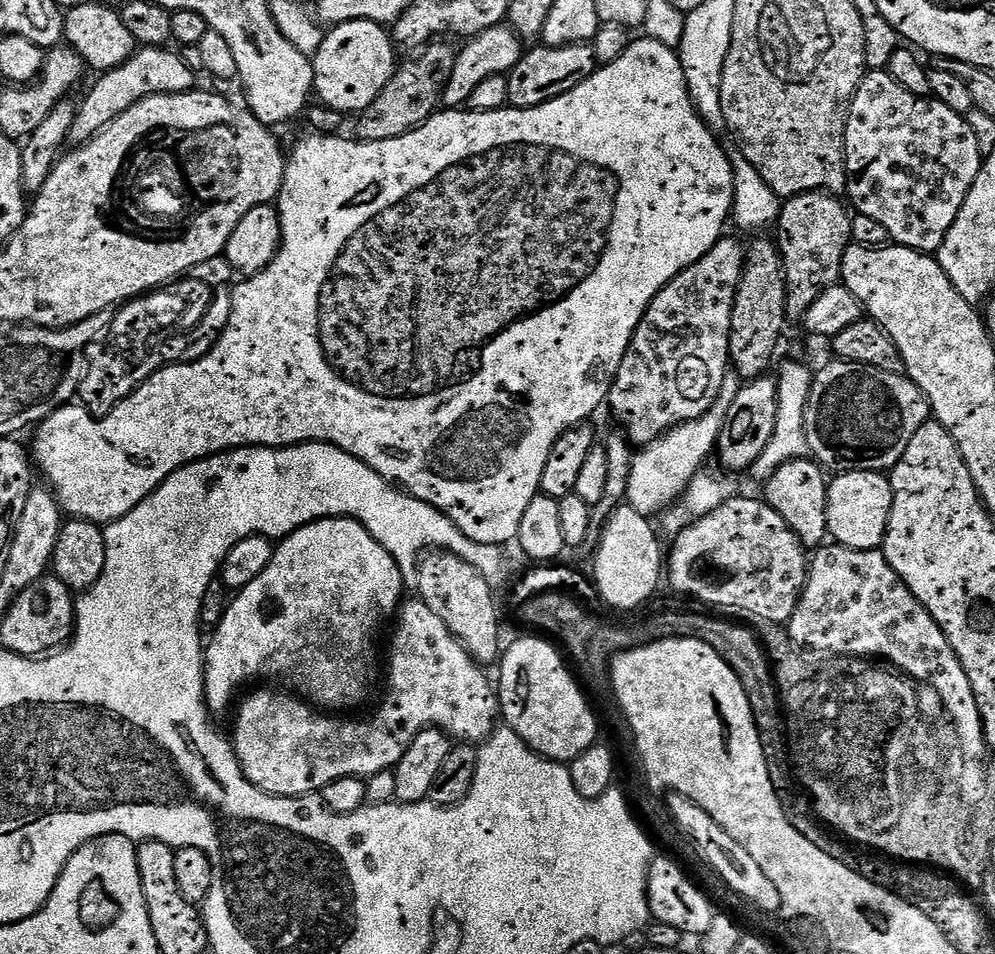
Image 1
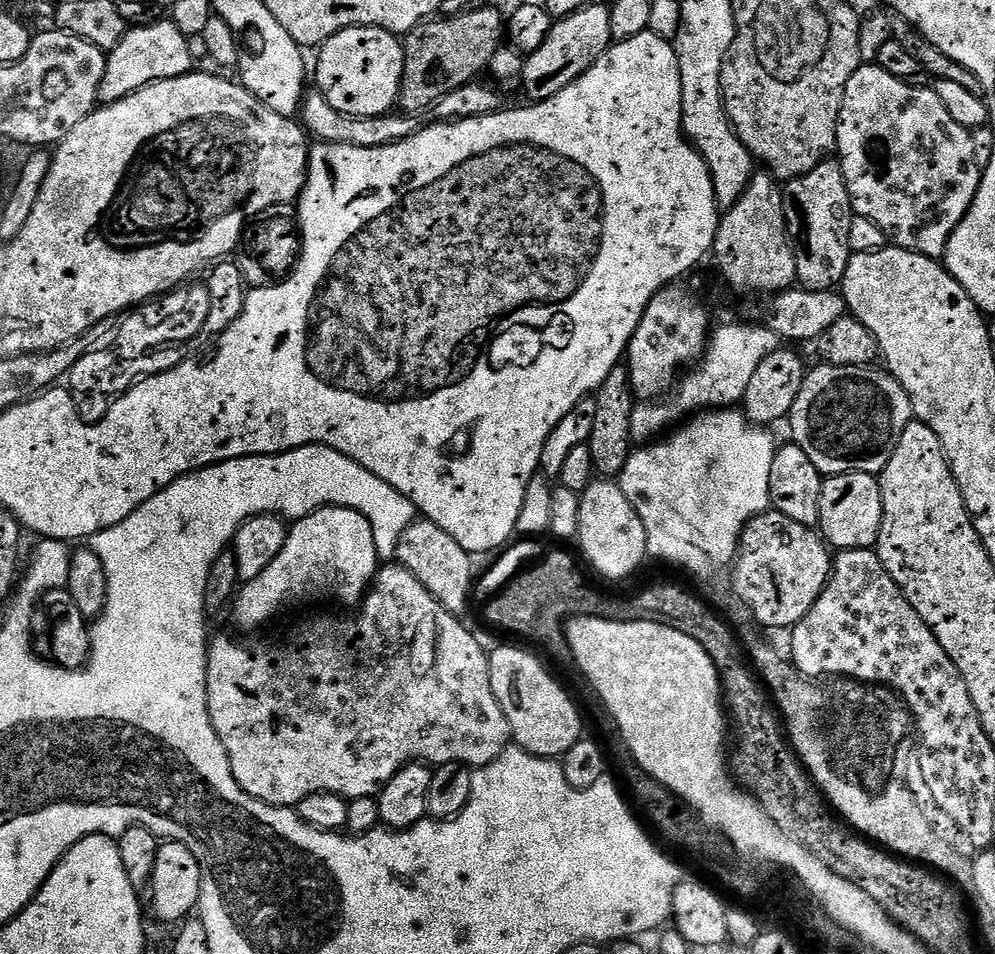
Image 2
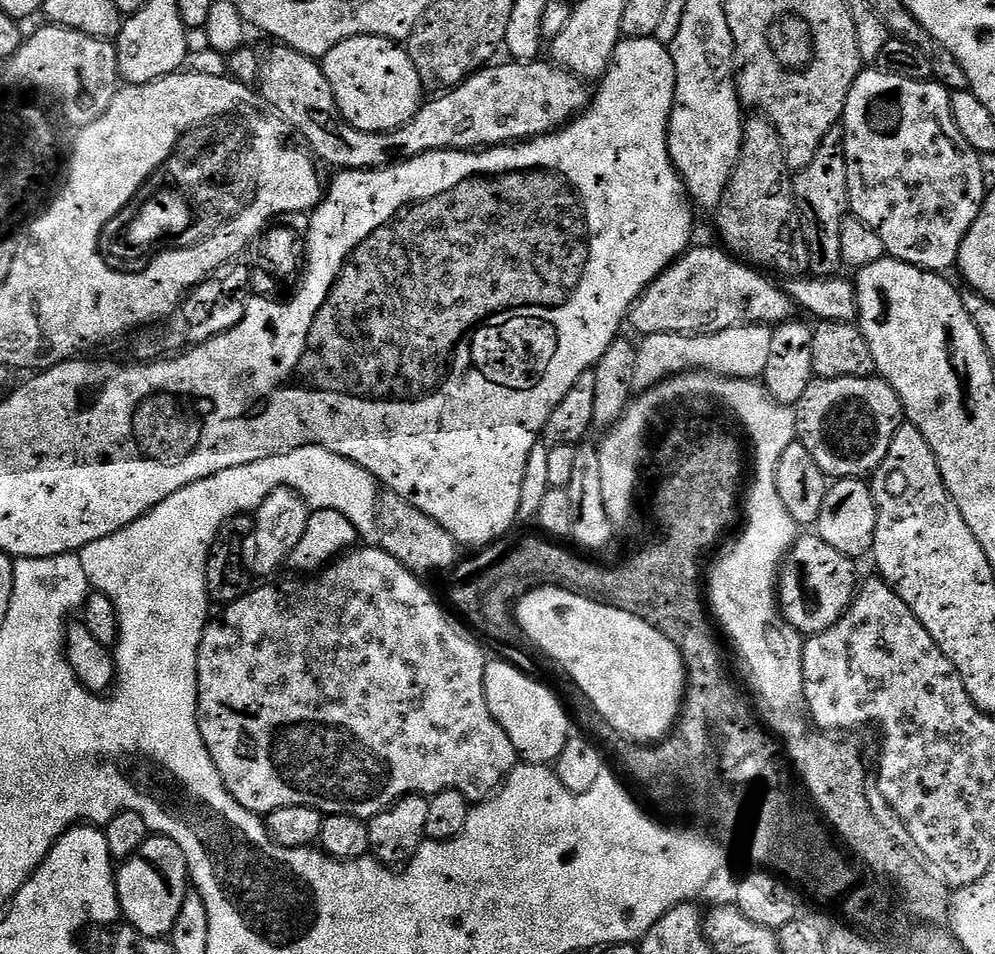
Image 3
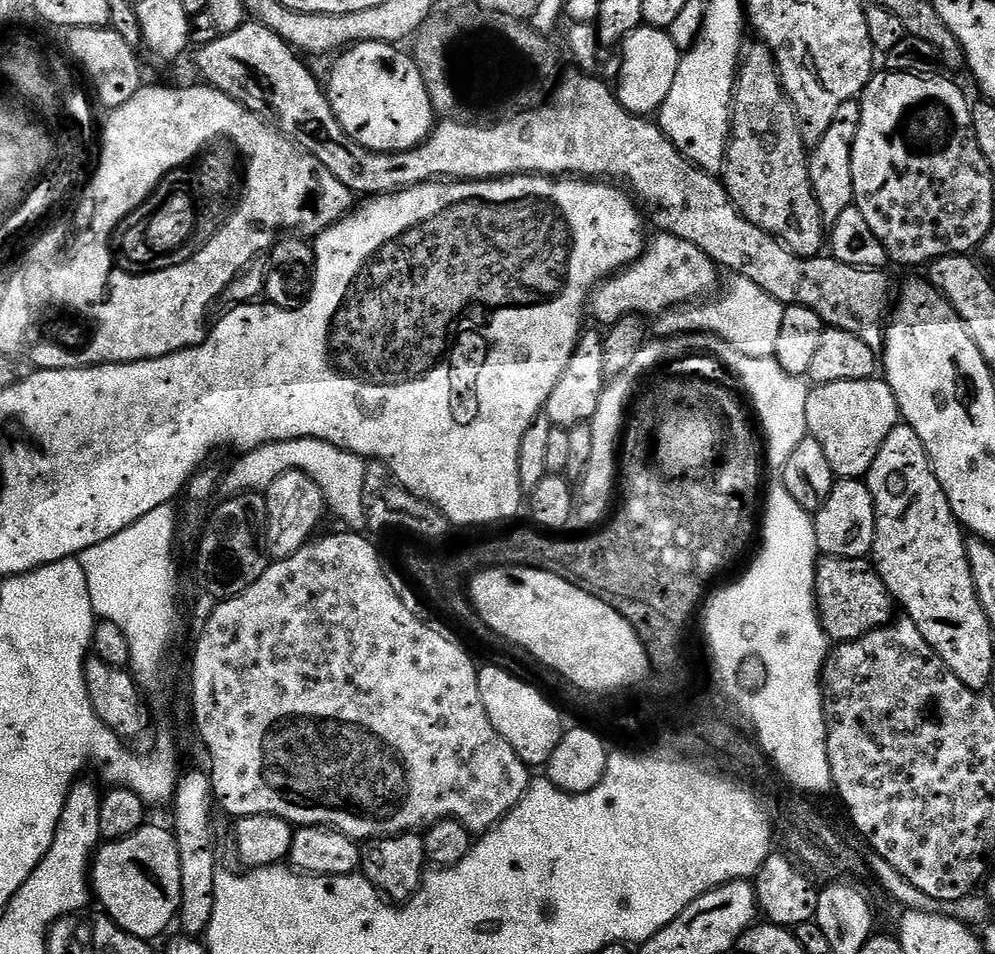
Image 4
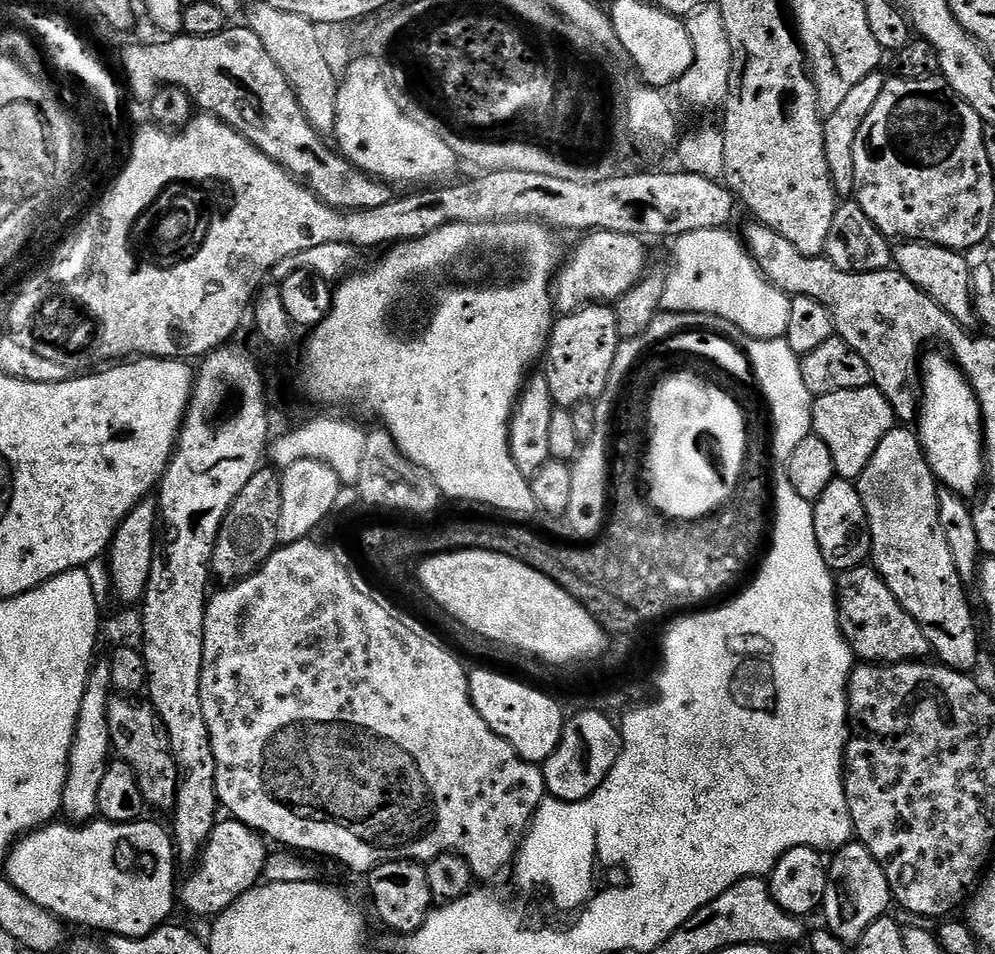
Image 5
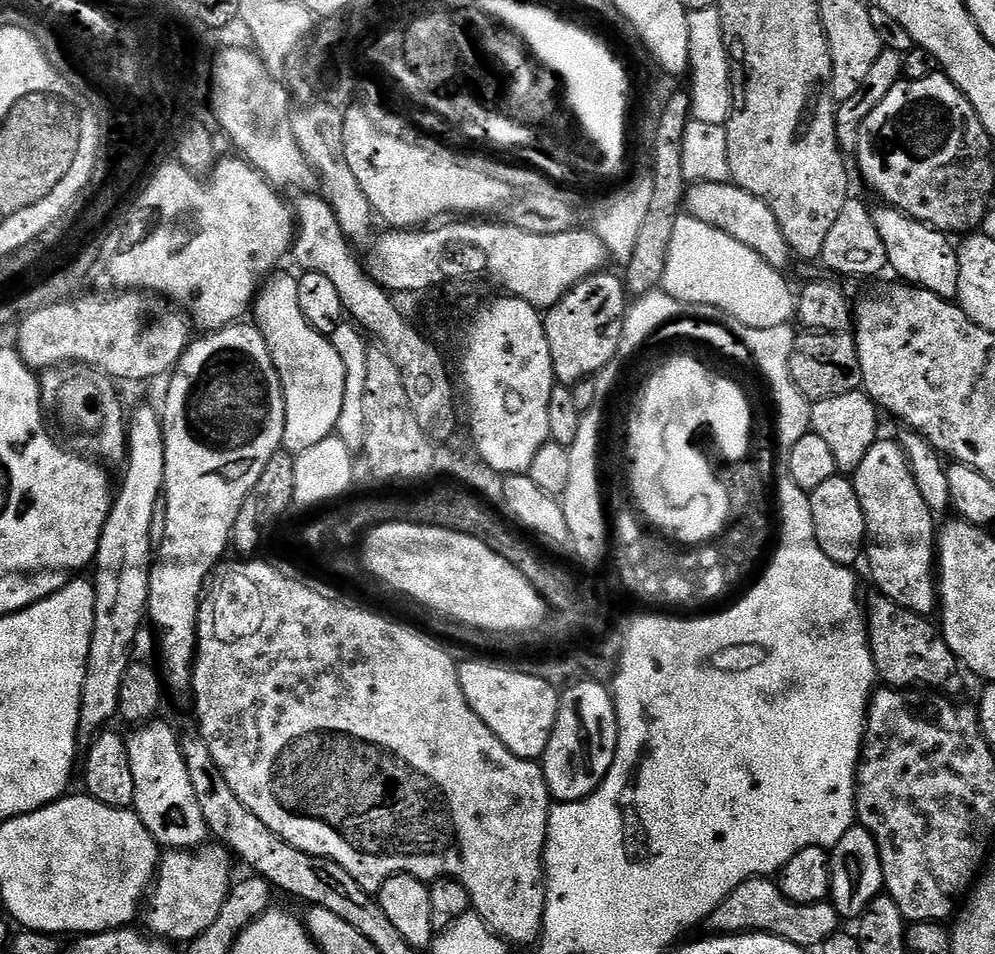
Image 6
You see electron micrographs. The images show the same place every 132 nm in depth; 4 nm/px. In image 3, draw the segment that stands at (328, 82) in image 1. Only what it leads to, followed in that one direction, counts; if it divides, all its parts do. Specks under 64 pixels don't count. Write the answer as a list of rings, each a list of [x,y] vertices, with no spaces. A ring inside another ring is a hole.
[[[355,36],[344,40],[322,58],[322,67],[334,90],[336,105],[344,116],[344,121],[360,132],[397,132],[399,128],[406,126],[406,122],[410,122],[410,118],[414,118],[422,103],[418,70],[408,57],[407,47],[395,40],[381,36]]]

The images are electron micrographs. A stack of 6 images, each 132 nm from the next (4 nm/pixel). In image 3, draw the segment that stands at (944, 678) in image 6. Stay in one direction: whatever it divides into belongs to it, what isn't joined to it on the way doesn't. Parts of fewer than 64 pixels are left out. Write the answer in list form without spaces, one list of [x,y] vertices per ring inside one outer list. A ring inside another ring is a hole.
[[[801,535],[778,569],[778,603],[784,621],[805,638],[830,630],[856,597],[856,564],[853,557],[834,550],[820,536]]]

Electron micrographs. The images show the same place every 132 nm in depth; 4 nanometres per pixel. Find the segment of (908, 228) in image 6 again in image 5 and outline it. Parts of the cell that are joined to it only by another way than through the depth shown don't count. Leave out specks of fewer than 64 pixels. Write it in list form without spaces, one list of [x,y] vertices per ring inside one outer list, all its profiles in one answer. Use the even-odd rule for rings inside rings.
[[[919,240],[900,242],[894,248],[894,268],[927,296],[934,298],[934,302],[938,302],[938,306],[942,306],[950,318],[957,320],[966,329],[975,329],[978,319],[973,299],[972,274],[961,253],[937,244],[921,244]]]

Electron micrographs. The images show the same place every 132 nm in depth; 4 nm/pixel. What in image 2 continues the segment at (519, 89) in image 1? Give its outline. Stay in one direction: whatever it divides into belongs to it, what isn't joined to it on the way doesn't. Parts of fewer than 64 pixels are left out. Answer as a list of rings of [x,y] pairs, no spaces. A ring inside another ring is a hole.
[[[594,2],[570,16],[559,17],[553,23],[550,34],[538,50],[527,53],[524,69],[520,75],[519,83],[524,84],[524,92],[529,101],[539,102],[549,100],[558,95],[566,86],[570,86],[613,43],[610,30],[611,11],[607,7]]]

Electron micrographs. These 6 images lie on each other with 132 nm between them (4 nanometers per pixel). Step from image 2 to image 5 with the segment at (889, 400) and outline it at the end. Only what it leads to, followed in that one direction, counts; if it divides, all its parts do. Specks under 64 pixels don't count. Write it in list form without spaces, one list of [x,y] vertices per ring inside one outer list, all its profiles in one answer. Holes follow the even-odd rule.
[[[875,386],[871,388],[863,388],[862,390],[838,390],[834,394],[826,394],[818,396],[812,402],[812,431],[818,438],[822,438],[822,442],[826,442],[826,446],[830,446],[830,455],[834,458],[834,470],[837,477],[841,480],[859,481],[862,470],[866,470],[867,464],[870,463],[870,458],[874,458],[874,450],[878,450],[878,442],[882,442],[882,438],[886,438],[886,434],[890,434],[892,428],[897,427],[898,421],[894,410],[890,406],[890,402],[886,402],[886,398]]]

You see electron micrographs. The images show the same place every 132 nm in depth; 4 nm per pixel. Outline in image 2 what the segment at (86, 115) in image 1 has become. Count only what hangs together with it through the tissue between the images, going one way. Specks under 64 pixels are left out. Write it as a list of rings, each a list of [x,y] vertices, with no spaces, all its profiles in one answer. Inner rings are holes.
[[[165,18],[156,24],[142,26],[141,28],[129,27],[128,32],[107,53],[106,74],[102,74],[99,103],[101,105],[113,104],[155,80],[169,80],[186,76],[193,71],[194,61],[190,54],[188,37],[172,24],[171,19]]]

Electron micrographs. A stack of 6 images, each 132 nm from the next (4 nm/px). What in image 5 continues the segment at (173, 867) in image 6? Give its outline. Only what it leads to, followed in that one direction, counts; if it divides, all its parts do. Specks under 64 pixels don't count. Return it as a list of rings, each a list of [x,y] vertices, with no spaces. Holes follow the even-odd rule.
[[[231,818],[221,819],[210,834],[192,873],[183,877],[178,888],[178,904],[192,916],[215,918],[225,912],[242,894],[261,883],[266,858],[270,854],[265,837],[250,826]]]

